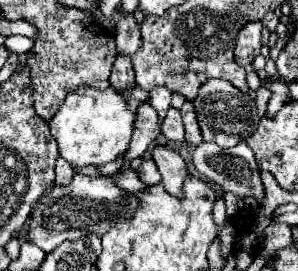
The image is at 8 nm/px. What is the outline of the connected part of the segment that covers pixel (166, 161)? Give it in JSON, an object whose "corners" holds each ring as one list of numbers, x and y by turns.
{"corners":[[156,146,152,156,162,174,162,184,166,192,176,198,184,198,182,184,188,178,188,170,186,170,186,162,182,160,182,156,166,146]]}

